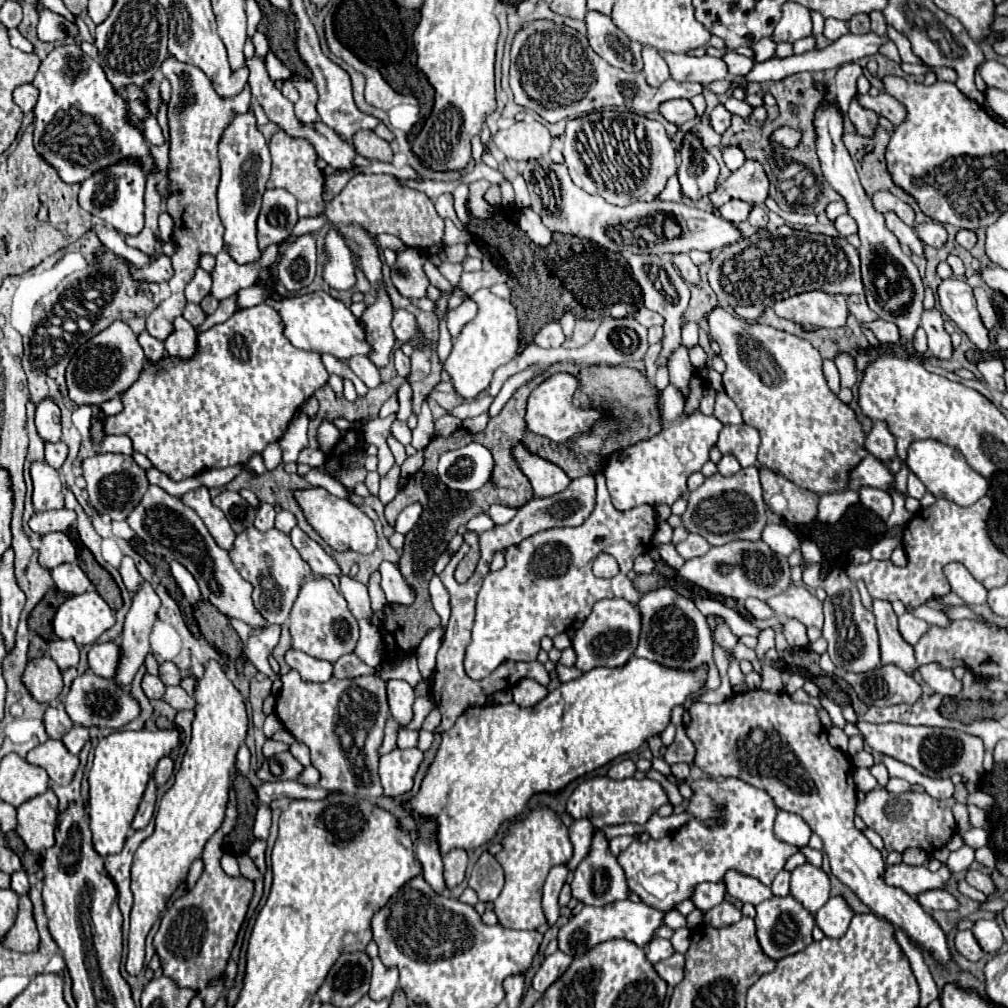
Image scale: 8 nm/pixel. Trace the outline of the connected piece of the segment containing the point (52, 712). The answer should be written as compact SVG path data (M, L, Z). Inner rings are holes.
M53 705L45 711L43 717L45 723L45 731L51 739L63 739L63 735L73 727L73 721L69 719L67 711L63 709L63 705Z

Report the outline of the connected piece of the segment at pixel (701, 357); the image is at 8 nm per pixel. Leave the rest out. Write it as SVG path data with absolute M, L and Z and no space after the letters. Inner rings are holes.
M701 345L691 347L689 357L691 357L691 363L693 363L697 369L701 369L701 367L705 367L705 365L707 365L707 353L703 351L703 347L701 347Z

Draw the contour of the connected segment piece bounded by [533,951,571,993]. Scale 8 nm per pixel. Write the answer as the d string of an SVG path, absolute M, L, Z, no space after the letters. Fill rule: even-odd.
M555 951L553 955L545 957L545 961L541 963L539 971L533 977L533 989L545 993L545 989L551 987L567 971L569 965L571 965L571 957L561 951Z

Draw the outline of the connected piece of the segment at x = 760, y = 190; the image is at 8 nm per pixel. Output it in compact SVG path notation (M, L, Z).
M747 159L737 171L731 173L731 177L723 185L717 185L717 189L709 197L717 207L727 203L729 199L763 203L767 199L767 191L769 179L765 175L765 169L761 167L761 163L753 163Z

